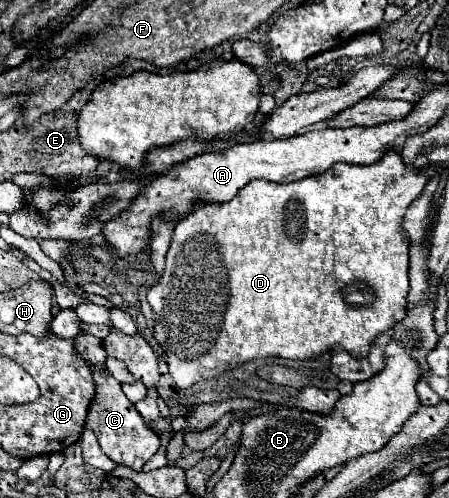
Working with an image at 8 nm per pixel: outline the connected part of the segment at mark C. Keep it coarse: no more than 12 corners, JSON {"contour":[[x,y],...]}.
{"contour":[[74,338],[92,366],[88,410],[102,452],[140,472],[160,438],[144,426],[120,382],[106,370],[102,340]]}

